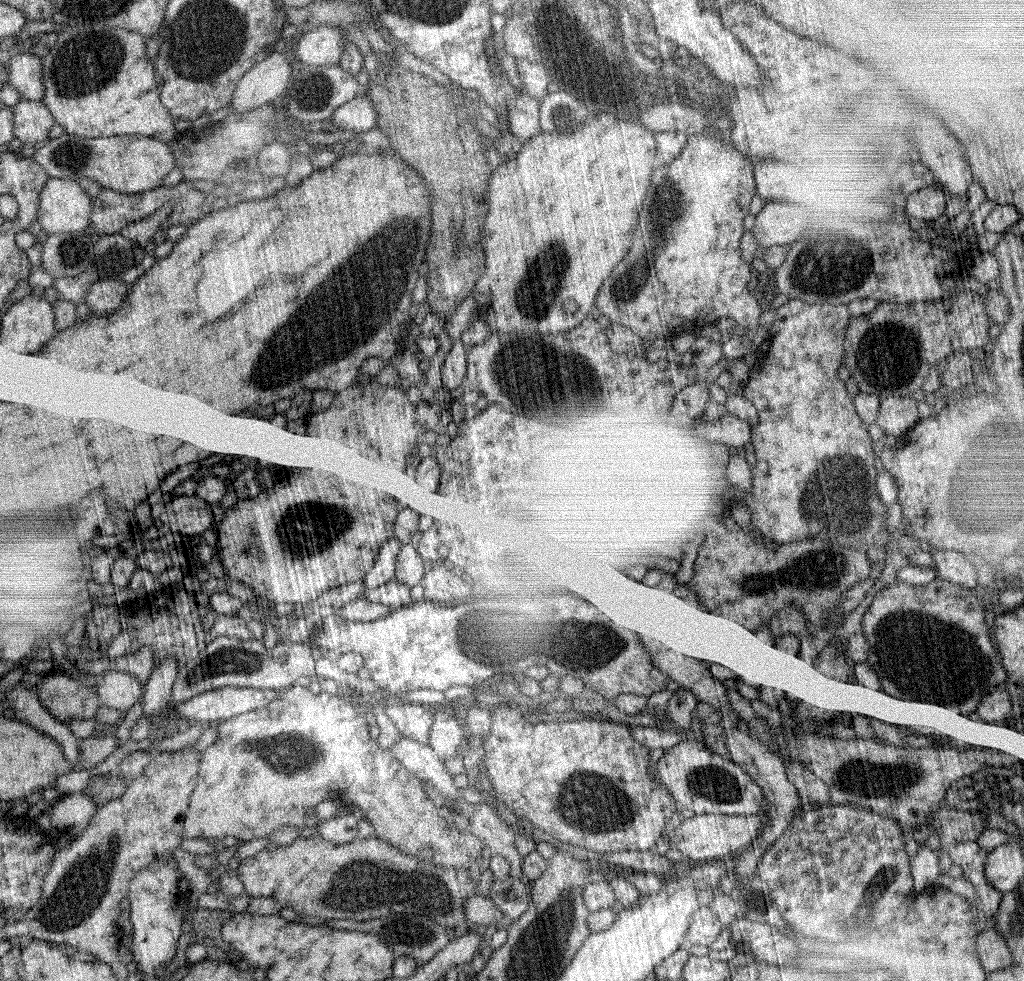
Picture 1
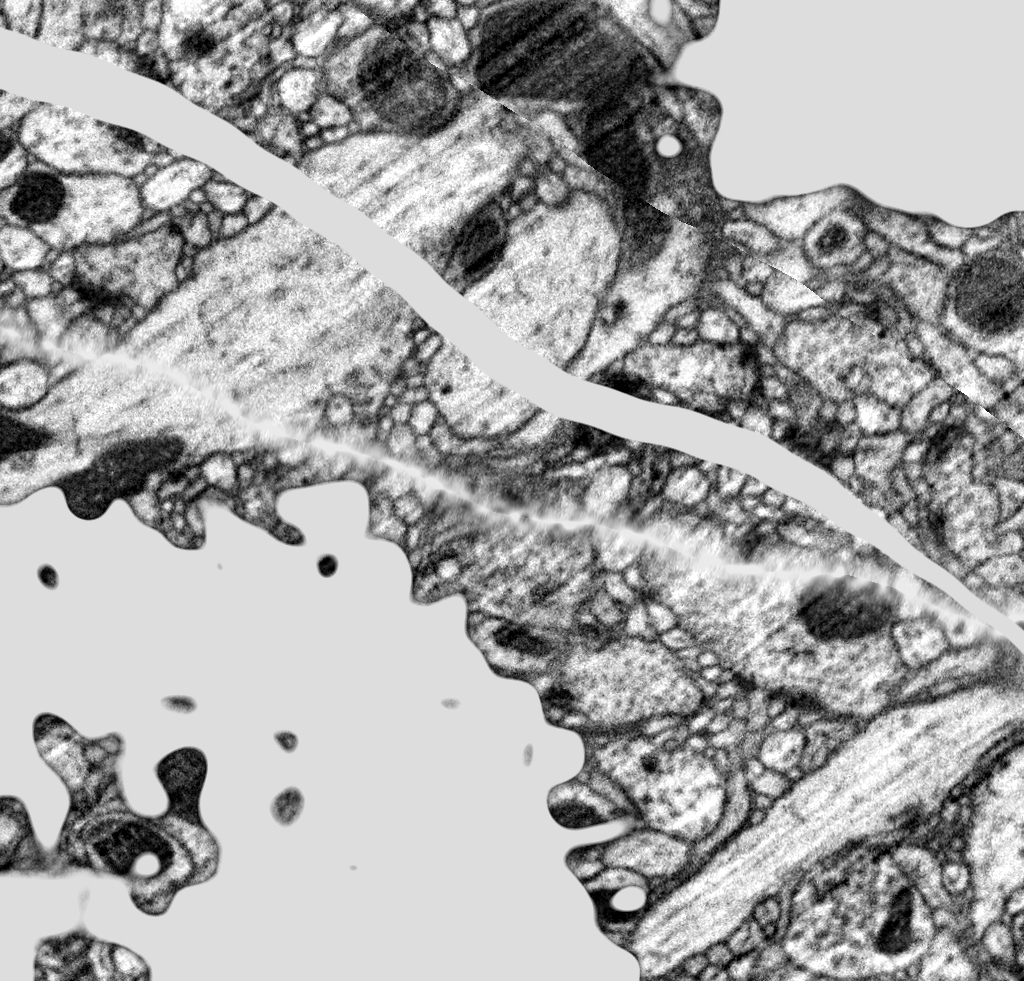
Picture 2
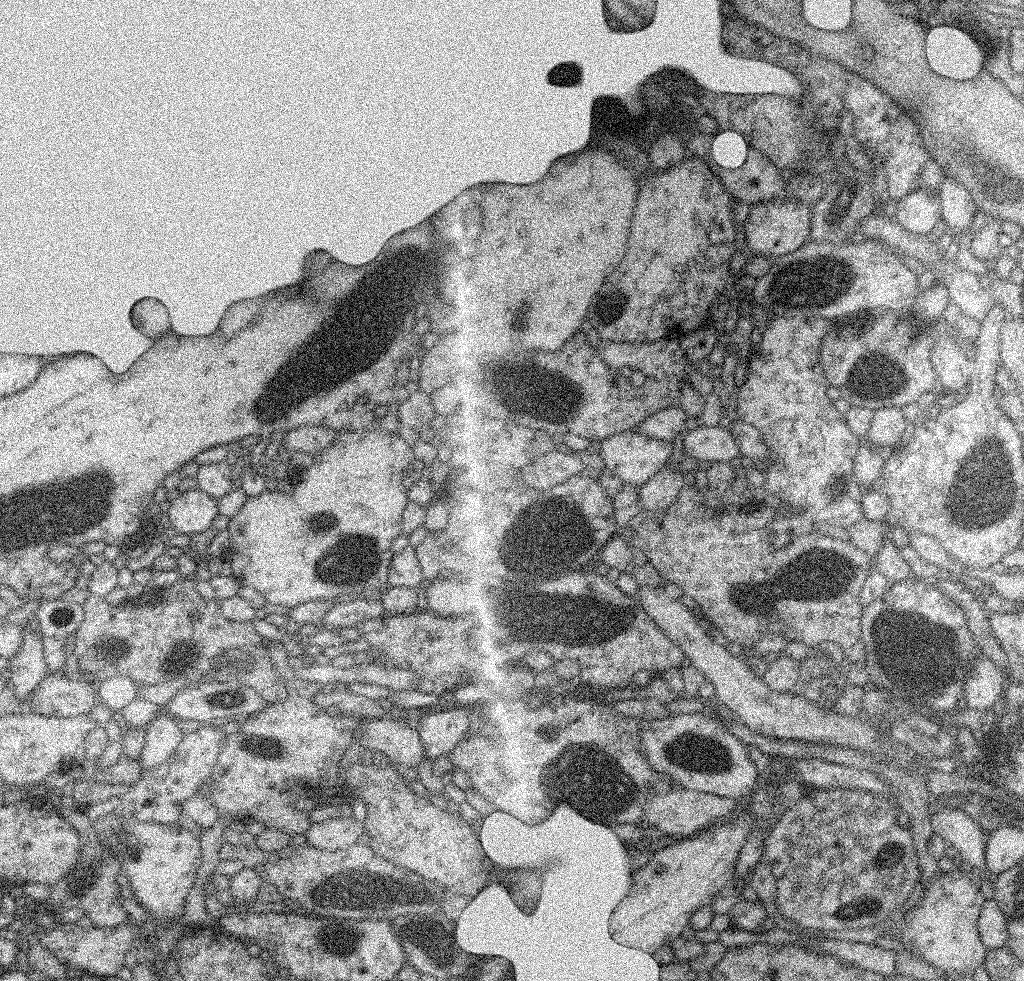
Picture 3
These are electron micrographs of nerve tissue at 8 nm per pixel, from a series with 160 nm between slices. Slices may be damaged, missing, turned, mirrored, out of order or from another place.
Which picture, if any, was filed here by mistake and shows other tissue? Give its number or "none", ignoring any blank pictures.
none

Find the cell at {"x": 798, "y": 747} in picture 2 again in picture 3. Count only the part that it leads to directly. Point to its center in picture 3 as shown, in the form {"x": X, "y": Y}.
{"x": 782, "y": 676}

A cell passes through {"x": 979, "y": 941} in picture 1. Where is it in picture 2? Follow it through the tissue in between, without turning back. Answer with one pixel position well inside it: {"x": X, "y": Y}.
{"x": 999, "y": 941}

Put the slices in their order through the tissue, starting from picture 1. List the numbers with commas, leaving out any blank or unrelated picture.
1, 3, 2

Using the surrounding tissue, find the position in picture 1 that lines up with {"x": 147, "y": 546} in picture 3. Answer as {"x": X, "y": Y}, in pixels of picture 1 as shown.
{"x": 143, "y": 545}

